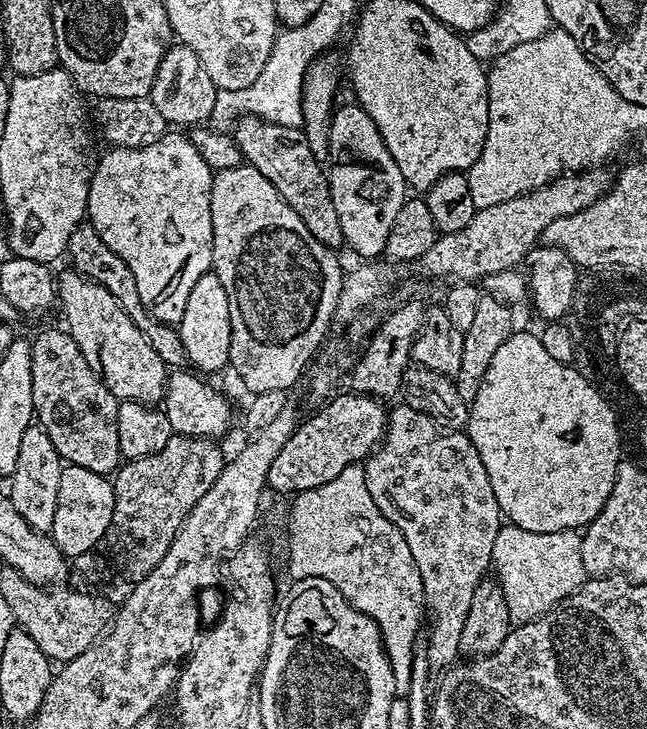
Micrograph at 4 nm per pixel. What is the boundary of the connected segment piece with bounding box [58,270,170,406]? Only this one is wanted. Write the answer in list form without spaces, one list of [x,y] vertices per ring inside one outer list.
[[[67,271],[59,273],[58,276],[58,308],[64,311],[64,320],[68,323],[65,324],[66,331],[74,338],[74,342],[78,342],[78,350],[82,350],[82,358],[90,362],[90,366],[100,375],[104,385],[114,393],[117,400],[133,400],[153,406],[159,405],[163,401],[164,388],[168,384],[170,375],[162,357],[156,353],[154,346],[150,346],[144,332],[138,330],[136,323],[129,318],[126,310],[122,310],[114,294],[110,294],[106,286],[94,282],[89,276],[83,276],[78,271]]]

